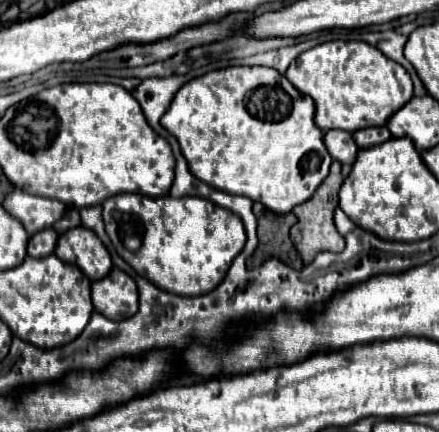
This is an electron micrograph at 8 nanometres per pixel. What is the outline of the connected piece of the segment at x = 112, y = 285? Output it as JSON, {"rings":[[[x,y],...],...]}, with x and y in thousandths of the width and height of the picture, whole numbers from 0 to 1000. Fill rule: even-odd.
{"rings":[[[253,623],[253,632],[226,650],[207,655],[212,711],[230,729],[257,743],[289,738],[312,725],[317,688],[308,650],[276,623]]]}

